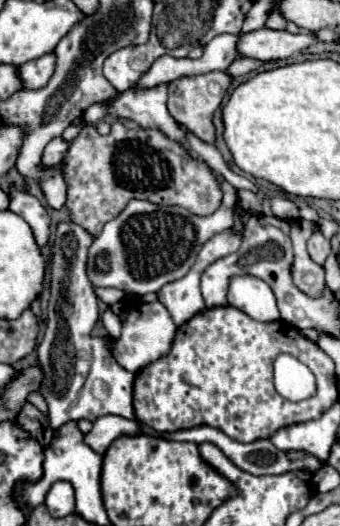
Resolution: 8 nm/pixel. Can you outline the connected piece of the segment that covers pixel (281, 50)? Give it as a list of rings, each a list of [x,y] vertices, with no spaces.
[[[260,28],[256,32],[240,34],[236,52],[242,58],[270,62],[270,60],[284,60],[284,58],[296,56],[304,48],[312,46],[314,42],[316,42],[314,34],[306,32],[306,30],[302,30],[300,34],[290,34],[286,30]]]

